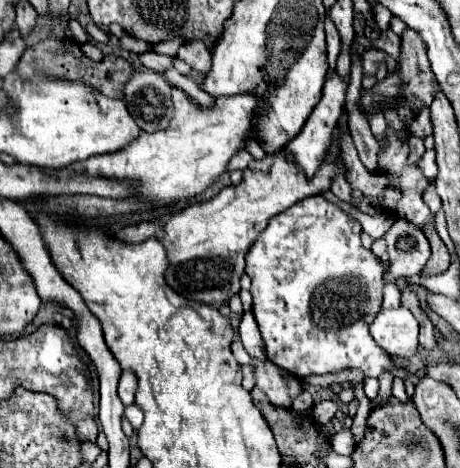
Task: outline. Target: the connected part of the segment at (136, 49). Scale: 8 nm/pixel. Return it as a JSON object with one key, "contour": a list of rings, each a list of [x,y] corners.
{"contour":[[[130,34],[122,36],[120,42],[122,42],[122,48],[126,48],[126,50],[130,50],[130,52],[134,52],[134,54],[142,54],[142,52],[148,52],[148,50],[152,48],[152,46],[146,44],[144,40],[138,40],[138,38],[130,36]]]}

